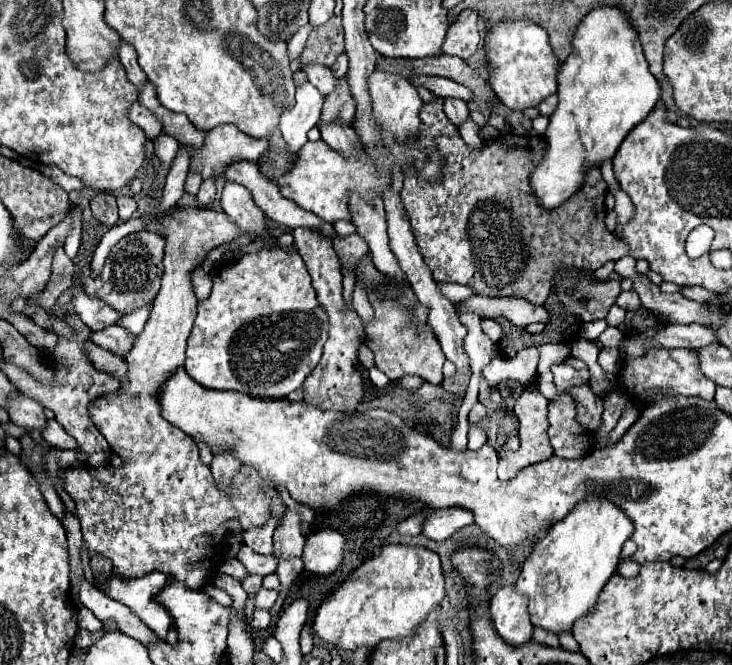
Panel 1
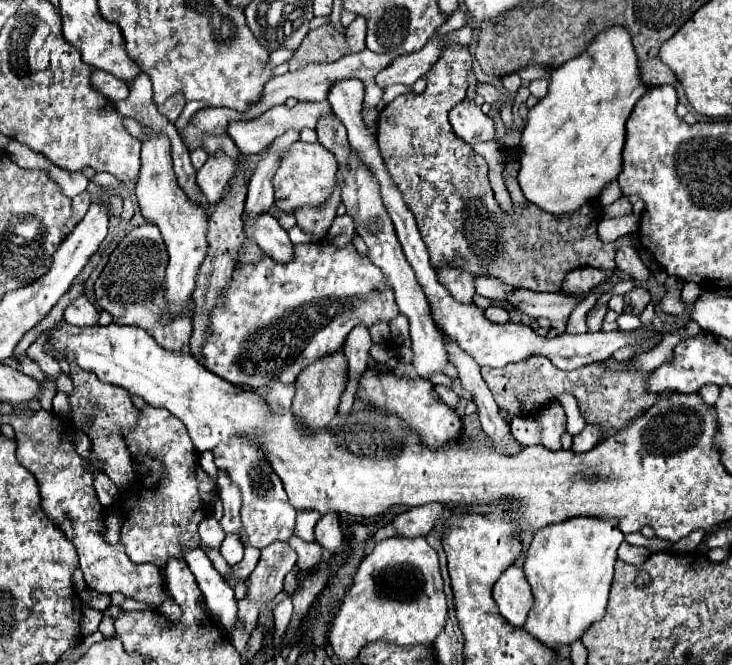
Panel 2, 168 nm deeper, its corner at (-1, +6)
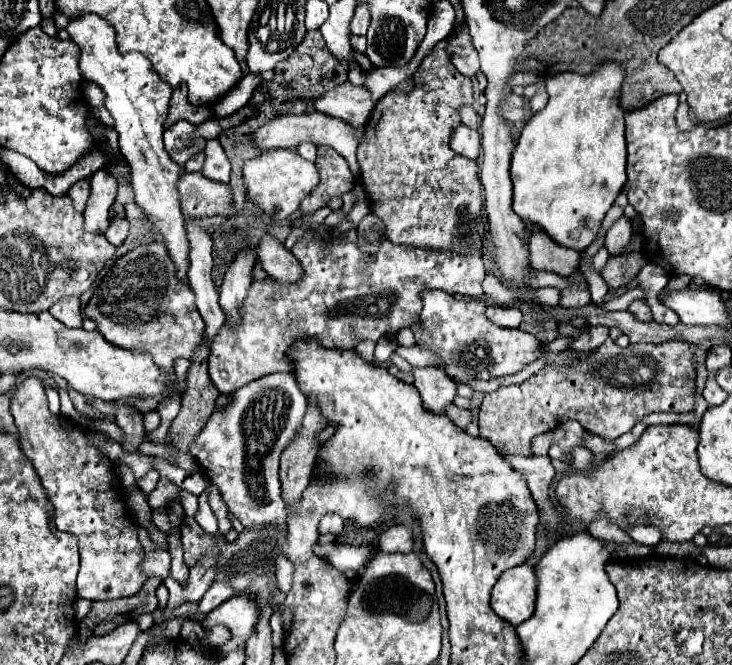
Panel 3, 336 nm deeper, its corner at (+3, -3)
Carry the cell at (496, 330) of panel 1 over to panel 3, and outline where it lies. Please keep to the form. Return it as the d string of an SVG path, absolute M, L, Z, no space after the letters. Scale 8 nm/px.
M488 306L486 316L490 322L502 326L502 328L518 328L522 322L522 312L518 308L504 308L504 306Z

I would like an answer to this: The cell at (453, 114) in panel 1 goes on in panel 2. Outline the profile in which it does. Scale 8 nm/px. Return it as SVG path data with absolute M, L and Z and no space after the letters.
M464 99L456 107L452 107L450 125L452 125L454 133L470 145L496 139L494 121L488 115L484 115L474 101L468 101L468 99Z

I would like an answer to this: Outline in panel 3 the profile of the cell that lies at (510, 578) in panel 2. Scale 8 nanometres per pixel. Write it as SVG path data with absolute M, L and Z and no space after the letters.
M520 564L506 570L492 590L492 610L512 626L518 626L534 614L536 602L536 568Z

